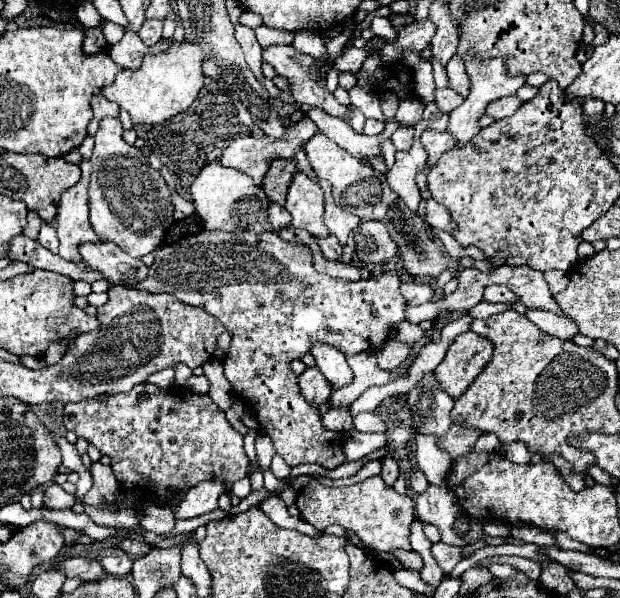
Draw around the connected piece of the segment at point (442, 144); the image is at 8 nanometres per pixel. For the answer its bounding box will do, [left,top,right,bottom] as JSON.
[420,131,454,175]

